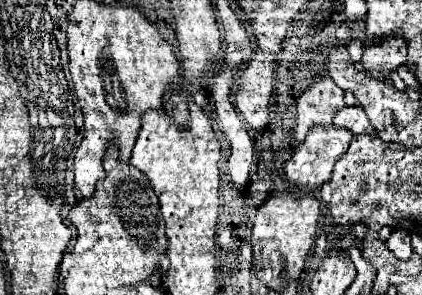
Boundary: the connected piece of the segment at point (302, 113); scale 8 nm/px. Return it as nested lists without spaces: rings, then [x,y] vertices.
[[[330,77],[316,81],[312,89],[304,89],[300,101],[296,101],[296,133],[292,133],[292,147],[296,149],[304,141],[312,125],[330,125],[334,113],[342,107],[346,107],[344,91]]]

